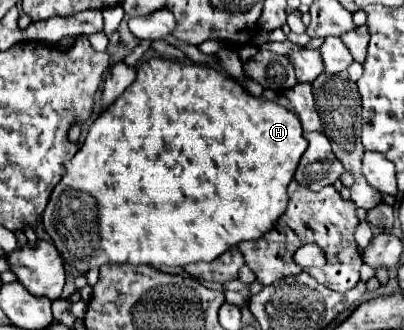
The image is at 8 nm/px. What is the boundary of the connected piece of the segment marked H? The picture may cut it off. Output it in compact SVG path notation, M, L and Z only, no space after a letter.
M150 58L138 68L138 76L134 84L128 86L124 94L94 120L76 156L68 160L68 164L64 164L66 174L50 194L50 200L42 214L42 226L46 234L52 238L58 254L76 274L86 274L90 268L100 268L104 264L134 264L134 266L150 264L154 268L158 266L182 268L190 262L200 262L200 260L212 262L220 254L224 254L228 248L244 240L258 240L260 236L264 236L264 232L272 230L278 218L286 212L286 206L288 206L286 188L290 180L294 178L296 164L300 162L300 156L304 154L306 146L308 146L308 140L302 136L300 120L286 106L280 106L270 100L260 100L248 94L238 82L226 78L222 72L214 68L198 66L190 62L186 64L186 62L174 62L164 58Z

